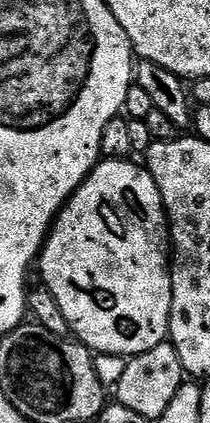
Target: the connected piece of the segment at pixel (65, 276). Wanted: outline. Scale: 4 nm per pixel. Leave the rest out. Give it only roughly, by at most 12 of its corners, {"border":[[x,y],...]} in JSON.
{"border":[[101,159],[43,287],[93,353],[169,339],[170,229],[147,167]]}

